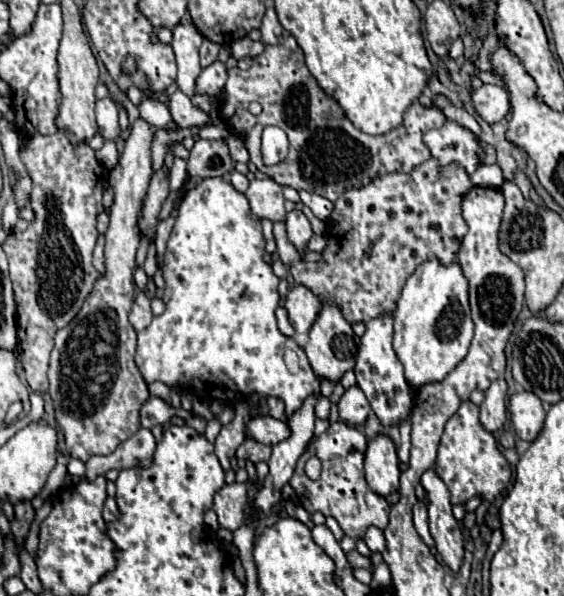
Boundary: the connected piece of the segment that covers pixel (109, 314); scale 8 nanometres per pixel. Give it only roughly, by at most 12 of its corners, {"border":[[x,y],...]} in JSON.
{"border":[[156,127],[110,171],[106,275],[56,333],[50,395],[70,457],[138,427],[132,267]]}

